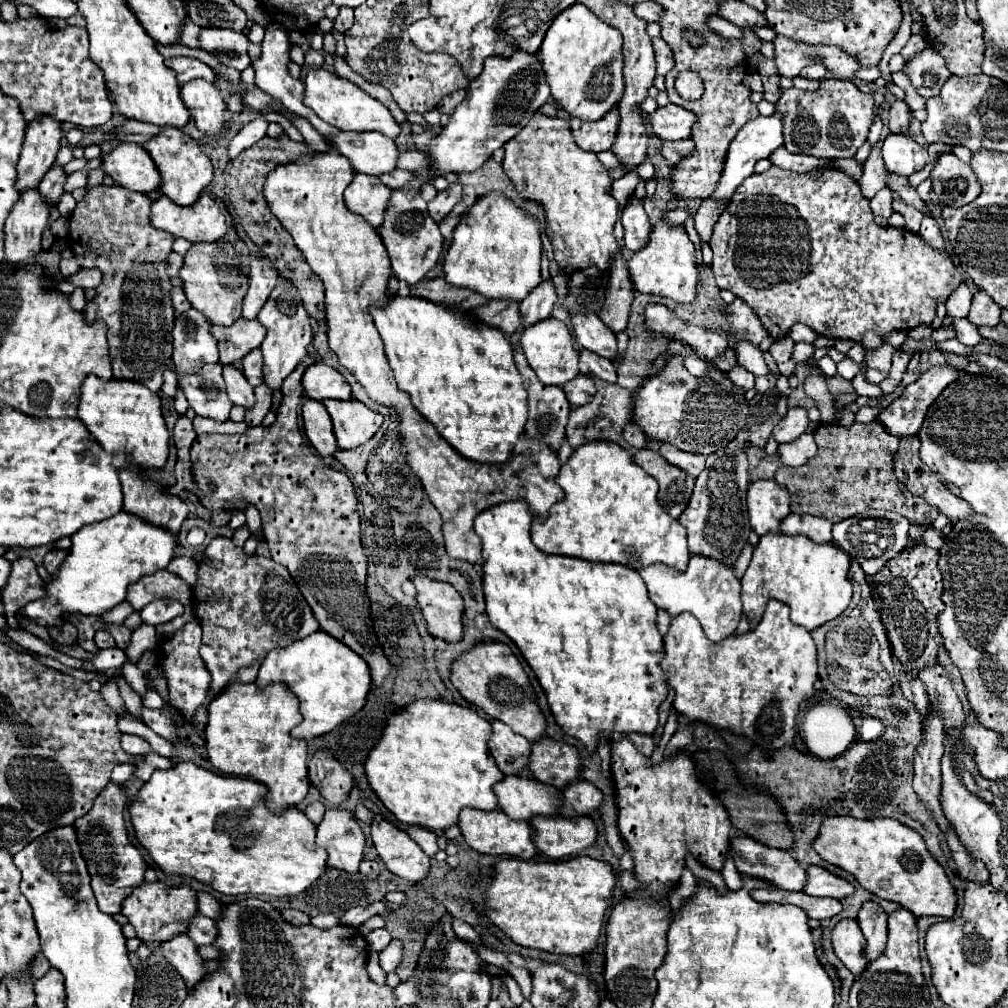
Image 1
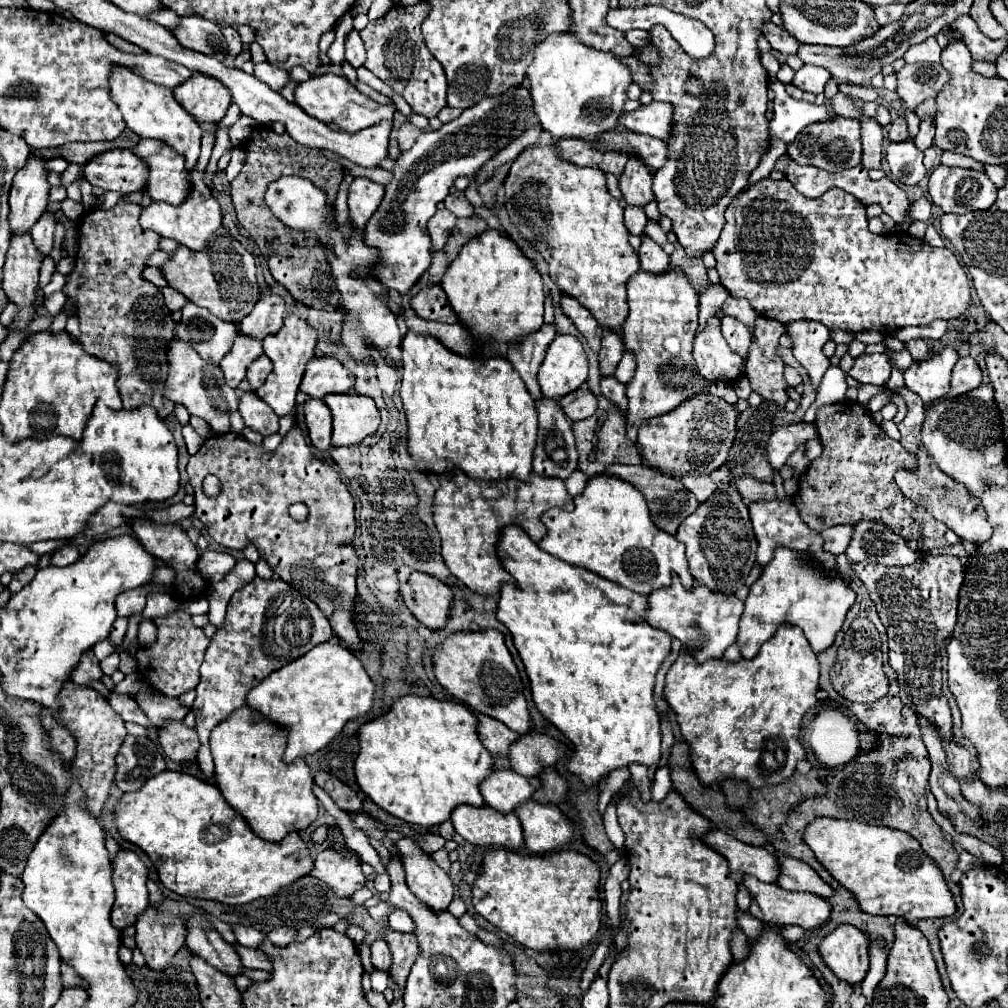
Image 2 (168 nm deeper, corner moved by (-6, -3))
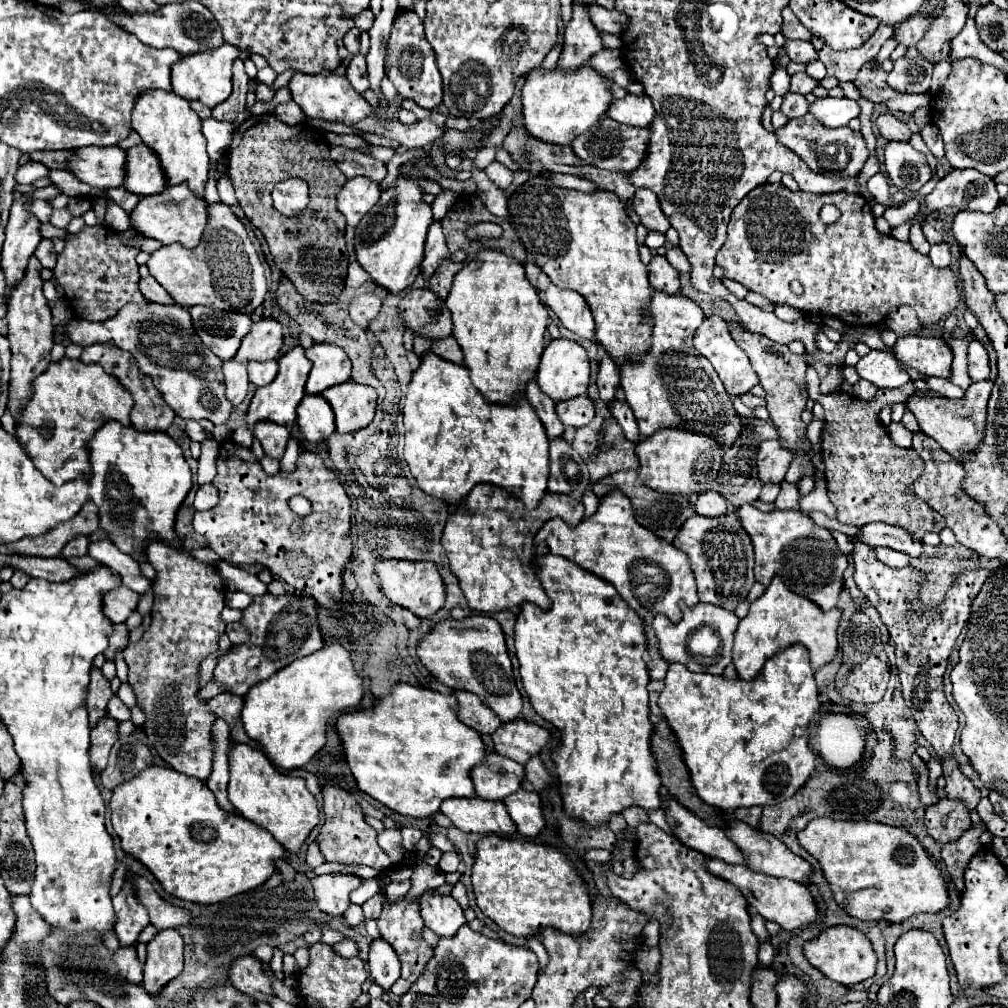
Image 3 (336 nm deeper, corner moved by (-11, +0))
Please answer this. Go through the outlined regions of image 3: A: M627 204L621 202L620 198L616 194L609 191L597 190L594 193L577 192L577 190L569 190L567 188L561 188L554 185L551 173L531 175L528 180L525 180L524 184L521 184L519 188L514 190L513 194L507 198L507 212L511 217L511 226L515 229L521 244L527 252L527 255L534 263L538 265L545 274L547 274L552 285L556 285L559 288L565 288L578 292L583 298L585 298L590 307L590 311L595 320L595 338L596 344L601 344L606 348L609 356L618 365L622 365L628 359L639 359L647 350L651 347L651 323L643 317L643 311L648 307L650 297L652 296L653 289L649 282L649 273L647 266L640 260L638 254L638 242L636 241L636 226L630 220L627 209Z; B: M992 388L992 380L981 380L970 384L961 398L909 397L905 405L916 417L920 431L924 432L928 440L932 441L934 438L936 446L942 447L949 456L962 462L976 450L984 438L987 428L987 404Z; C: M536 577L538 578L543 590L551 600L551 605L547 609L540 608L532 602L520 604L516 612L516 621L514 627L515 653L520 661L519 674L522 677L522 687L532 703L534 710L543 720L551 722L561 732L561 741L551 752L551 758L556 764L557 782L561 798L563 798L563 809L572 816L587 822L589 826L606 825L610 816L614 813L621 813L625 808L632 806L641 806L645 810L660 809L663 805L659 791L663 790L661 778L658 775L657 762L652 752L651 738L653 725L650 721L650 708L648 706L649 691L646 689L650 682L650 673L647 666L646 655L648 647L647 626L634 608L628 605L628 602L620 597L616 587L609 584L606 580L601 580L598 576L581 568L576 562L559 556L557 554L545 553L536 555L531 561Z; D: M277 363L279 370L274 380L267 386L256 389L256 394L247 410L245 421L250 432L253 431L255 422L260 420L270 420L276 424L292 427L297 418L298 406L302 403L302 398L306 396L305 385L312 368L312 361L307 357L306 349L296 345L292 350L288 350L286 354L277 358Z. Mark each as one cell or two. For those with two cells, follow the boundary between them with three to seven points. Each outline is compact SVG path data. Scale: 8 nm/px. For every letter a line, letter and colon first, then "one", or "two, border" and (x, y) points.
A: one
B: one
C: one
D: one

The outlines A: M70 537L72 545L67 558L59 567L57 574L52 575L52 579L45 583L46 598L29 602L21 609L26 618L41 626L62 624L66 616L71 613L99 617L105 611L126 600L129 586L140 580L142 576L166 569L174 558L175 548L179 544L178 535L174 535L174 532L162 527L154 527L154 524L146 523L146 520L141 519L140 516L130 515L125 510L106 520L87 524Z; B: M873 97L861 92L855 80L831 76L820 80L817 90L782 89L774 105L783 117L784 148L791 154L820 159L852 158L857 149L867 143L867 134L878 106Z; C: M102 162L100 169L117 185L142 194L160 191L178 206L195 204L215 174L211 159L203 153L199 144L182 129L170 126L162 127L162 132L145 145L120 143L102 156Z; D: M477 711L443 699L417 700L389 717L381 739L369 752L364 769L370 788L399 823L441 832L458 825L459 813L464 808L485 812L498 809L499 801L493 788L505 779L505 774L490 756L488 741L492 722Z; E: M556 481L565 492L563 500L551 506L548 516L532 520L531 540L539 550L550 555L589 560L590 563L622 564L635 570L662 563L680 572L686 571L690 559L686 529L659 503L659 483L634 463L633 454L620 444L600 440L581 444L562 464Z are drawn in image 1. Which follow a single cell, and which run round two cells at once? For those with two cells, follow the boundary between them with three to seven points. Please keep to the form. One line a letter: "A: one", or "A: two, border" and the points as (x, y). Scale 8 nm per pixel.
A: one
B: one
C: two, border (144, 145), (144, 149), (160, 173), (159, 190)
D: one
E: one

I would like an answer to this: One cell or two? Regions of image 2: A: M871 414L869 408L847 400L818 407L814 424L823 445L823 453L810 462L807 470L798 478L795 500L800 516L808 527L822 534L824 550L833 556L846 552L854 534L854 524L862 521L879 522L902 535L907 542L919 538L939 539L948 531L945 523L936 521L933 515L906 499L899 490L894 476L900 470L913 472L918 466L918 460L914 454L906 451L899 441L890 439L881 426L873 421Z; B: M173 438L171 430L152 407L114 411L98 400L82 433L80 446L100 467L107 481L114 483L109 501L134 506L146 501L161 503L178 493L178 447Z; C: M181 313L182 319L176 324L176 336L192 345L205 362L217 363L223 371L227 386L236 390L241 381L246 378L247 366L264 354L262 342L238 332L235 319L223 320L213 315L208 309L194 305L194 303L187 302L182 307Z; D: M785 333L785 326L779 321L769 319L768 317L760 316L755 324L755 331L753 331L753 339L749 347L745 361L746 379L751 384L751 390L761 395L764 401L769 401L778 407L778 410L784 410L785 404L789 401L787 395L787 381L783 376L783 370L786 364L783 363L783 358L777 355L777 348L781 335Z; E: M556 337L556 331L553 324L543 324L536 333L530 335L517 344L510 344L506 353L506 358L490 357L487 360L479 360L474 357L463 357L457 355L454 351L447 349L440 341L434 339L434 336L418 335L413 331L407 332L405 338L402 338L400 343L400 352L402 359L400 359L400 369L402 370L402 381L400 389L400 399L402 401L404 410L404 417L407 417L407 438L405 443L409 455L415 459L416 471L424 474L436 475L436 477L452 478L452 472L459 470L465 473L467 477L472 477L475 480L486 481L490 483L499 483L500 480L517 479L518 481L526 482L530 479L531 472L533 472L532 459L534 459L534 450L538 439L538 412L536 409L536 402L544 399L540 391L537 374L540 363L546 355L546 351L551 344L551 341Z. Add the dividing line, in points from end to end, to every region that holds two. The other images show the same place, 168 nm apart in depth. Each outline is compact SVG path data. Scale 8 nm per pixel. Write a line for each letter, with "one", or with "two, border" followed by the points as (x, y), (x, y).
A: two, border (853, 524), (831, 526), (825, 528), (821, 533)
B: one
C: two, border (238, 332), (230, 351), (217, 363)
D: one
E: two, border (505, 358), (512, 364), (514, 370), (523, 381), (526, 390), (536, 401)

